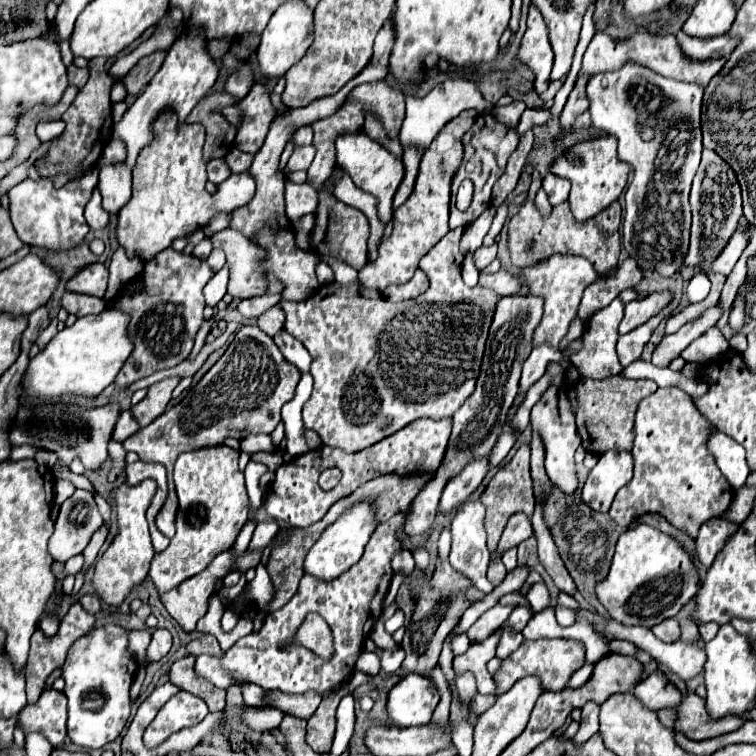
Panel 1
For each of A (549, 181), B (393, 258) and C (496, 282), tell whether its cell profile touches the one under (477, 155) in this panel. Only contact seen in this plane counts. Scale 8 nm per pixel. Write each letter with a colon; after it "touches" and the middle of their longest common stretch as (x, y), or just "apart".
A: apart
B: touches (462, 142)
C: apart

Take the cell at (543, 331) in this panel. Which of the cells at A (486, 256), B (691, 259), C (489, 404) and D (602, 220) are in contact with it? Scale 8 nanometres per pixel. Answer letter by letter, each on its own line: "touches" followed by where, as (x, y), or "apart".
A: apart
B: apart
C: touches (542, 313)
D: touches (568, 254)

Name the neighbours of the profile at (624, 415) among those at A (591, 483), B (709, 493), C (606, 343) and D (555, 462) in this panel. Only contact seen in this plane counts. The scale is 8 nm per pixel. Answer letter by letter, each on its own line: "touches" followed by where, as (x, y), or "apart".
A: touches (615, 450)
B: touches (634, 418)
C: touches (600, 379)
D: touches (577, 429)

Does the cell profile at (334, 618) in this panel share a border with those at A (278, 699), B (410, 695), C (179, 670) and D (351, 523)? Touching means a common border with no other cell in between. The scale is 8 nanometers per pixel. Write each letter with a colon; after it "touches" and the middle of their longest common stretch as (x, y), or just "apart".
A: touches (295, 693)
B: apart
C: touches (205, 678)
D: touches (349, 567)

